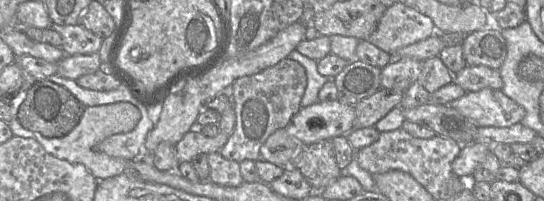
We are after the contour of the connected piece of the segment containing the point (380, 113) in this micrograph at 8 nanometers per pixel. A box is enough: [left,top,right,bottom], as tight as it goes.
[354,88,403,128]

